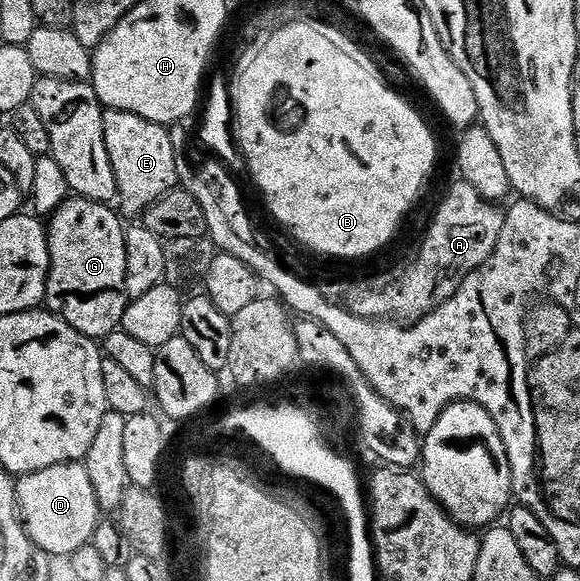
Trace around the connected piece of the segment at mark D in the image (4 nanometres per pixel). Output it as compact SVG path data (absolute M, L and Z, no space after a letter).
M70 463L47 467L43 471L24 474L16 482L17 511L27 535L50 558L69 559L73 553L92 542L103 511L95 493L95 483L87 475L84 464Z

